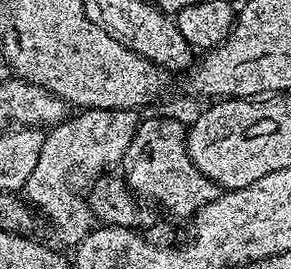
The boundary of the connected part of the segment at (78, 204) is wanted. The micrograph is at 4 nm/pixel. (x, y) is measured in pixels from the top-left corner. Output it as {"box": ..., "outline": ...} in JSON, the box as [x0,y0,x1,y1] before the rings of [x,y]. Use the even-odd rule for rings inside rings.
{"box":[21,108,141,246],"outline":[[[85,108],[74,114],[72,120],[64,119],[44,135],[37,166],[33,166],[33,174],[29,174],[29,182],[21,190],[32,209],[51,220],[56,238],[70,246],[80,244],[93,227],[91,205],[85,193],[110,164],[122,161],[141,119],[134,108]]]}

